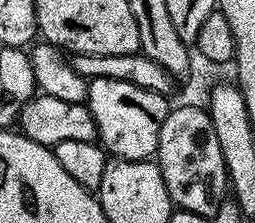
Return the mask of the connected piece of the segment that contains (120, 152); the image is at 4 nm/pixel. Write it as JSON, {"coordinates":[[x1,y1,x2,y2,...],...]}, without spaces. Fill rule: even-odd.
{"coordinates":[[97,78,87,86,86,106,95,120,98,143,112,157,120,160,150,160,155,156,161,134,161,122,169,111,168,97,158,92,141,90,129,82,113,78]]}

